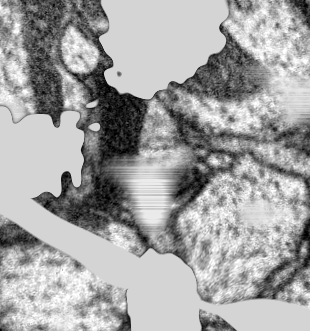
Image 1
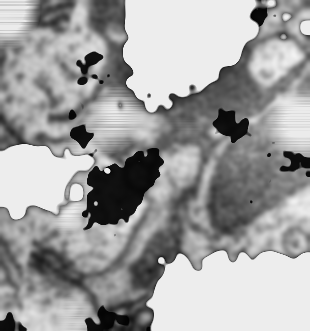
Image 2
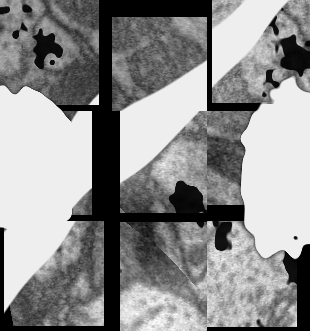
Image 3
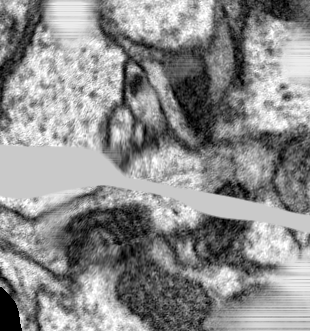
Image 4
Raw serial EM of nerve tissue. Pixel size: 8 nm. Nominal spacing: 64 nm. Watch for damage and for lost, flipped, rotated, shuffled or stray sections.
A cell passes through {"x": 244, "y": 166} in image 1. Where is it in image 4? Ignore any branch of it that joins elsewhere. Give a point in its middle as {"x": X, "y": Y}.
{"x": 61, "y": 94}

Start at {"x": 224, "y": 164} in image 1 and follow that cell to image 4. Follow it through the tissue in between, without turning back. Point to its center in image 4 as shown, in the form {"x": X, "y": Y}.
{"x": 122, "y": 126}

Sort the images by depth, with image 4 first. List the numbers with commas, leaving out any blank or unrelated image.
4, 3, 2, 1

